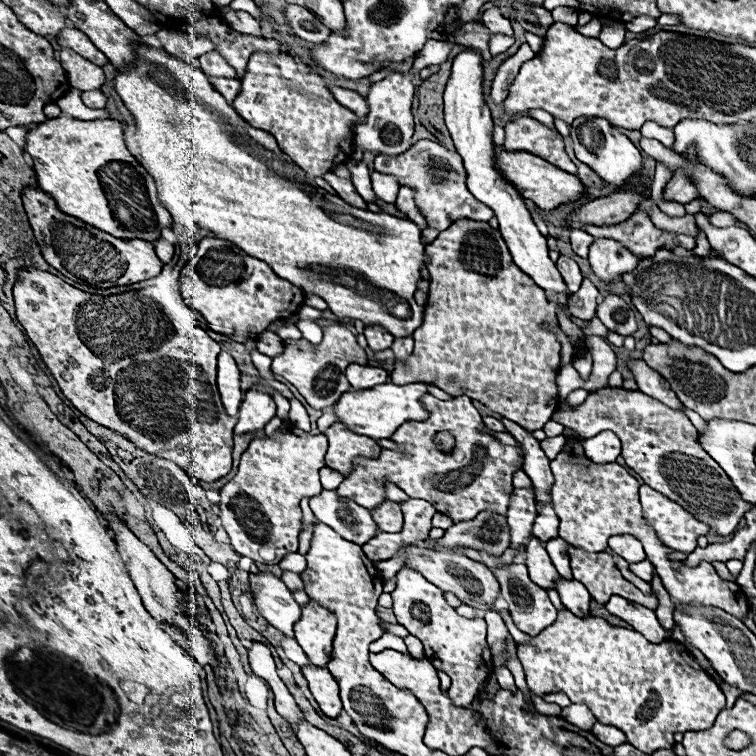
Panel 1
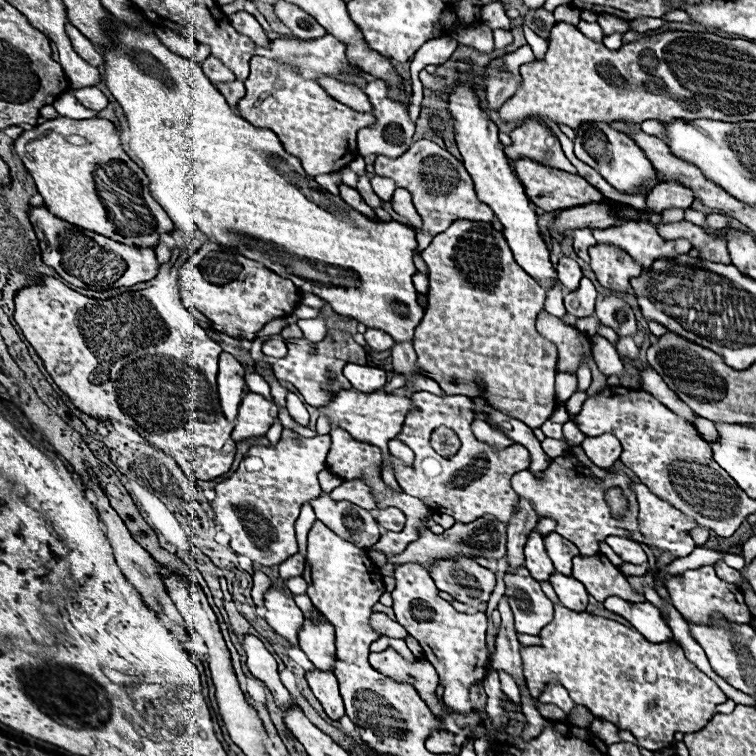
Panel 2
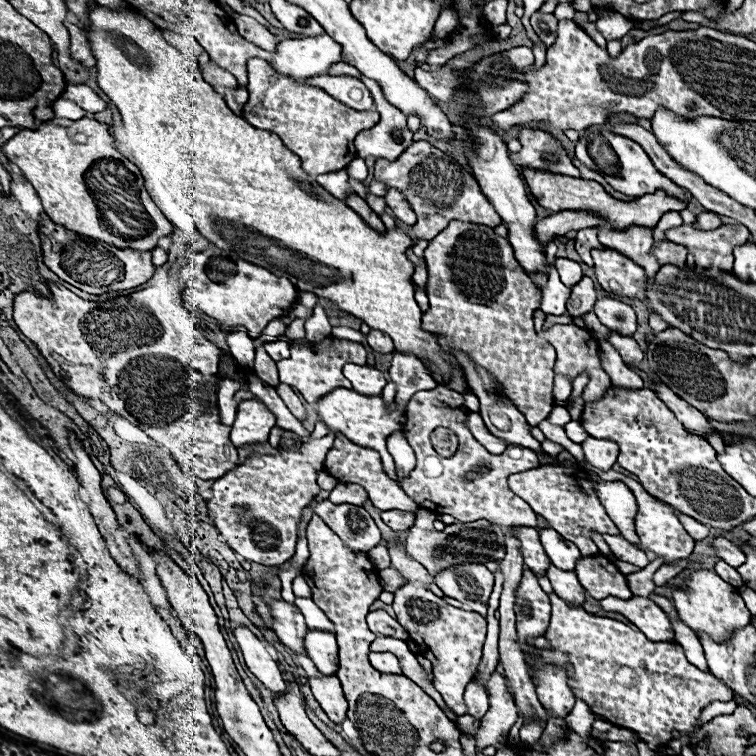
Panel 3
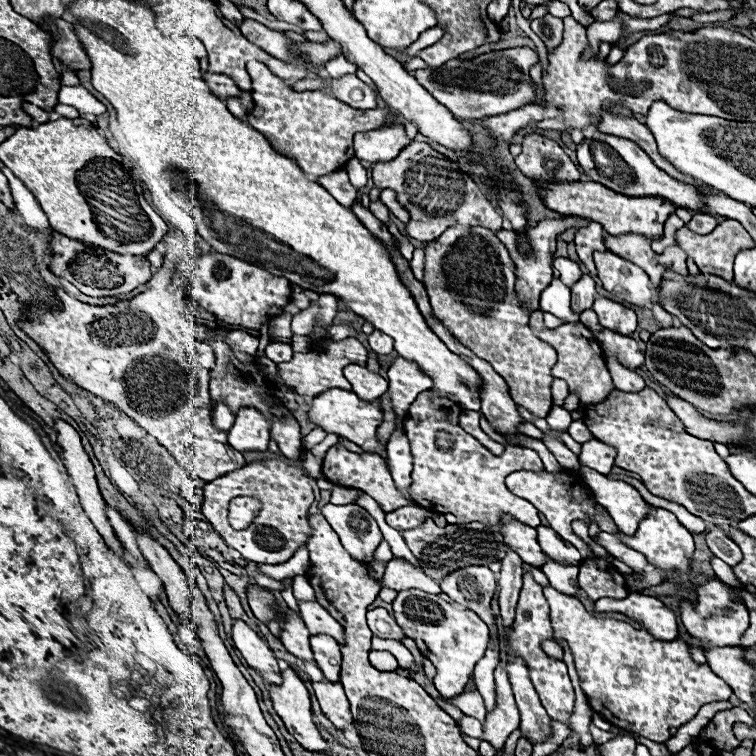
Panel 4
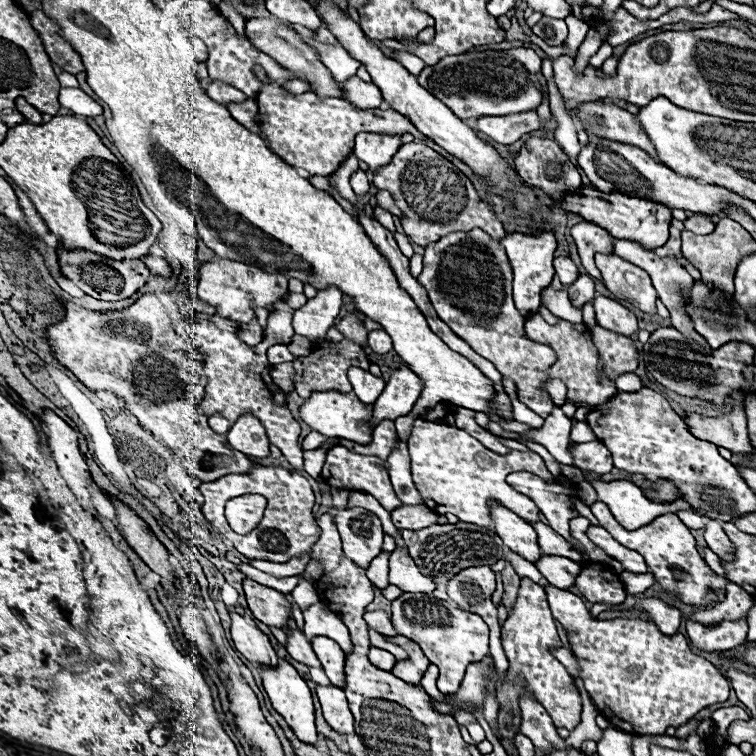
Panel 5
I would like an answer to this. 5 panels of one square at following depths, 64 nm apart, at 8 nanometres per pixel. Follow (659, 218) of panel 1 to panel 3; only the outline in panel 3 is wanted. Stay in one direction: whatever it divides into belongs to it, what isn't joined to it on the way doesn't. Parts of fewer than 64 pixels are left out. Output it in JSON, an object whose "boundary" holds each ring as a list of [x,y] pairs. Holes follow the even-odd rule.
{"boundary":[[[690,224],[668,230],[668,240],[684,244],[696,258],[698,268],[718,268],[722,272],[732,272],[734,248],[750,240],[748,228],[742,224],[722,224],[712,232],[696,232]]]}

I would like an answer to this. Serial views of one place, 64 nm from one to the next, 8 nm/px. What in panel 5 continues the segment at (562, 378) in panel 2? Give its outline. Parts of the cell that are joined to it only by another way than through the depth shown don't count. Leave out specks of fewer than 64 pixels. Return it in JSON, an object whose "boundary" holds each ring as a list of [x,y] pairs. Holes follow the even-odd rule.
{"boundary":[[[546,380],[542,386],[544,386],[546,392],[554,398],[554,404],[556,404],[556,406],[562,406],[562,404],[564,404],[566,388],[564,388],[564,382],[562,382],[562,380]]]}

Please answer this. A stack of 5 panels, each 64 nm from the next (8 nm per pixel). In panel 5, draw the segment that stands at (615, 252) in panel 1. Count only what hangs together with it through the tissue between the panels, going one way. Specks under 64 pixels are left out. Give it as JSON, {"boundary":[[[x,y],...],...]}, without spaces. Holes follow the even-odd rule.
{"boundary":[[[596,254],[596,266],[602,272],[604,286],[612,294],[628,300],[646,314],[656,314],[658,294],[644,270],[628,264],[616,254]]]}

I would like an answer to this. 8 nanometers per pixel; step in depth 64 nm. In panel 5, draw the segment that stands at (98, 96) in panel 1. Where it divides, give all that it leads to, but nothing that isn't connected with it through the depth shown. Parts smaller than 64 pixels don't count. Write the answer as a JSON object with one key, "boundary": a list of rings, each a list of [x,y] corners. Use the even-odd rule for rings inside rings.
{"boundary":[[[60,88],[60,106],[68,108],[70,112],[78,116],[100,116],[102,106],[94,102],[88,94],[84,94],[80,88]]]}

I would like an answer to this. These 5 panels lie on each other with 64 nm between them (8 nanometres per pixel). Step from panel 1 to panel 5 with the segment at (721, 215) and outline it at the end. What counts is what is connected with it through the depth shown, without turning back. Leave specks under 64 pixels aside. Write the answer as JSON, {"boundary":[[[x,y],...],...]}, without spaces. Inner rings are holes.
{"boundary":[[[690,216],[688,220],[684,220],[684,230],[690,230],[690,232],[694,232],[694,234],[708,234],[708,232],[712,232],[714,230],[714,222],[708,218],[708,216]]]}

